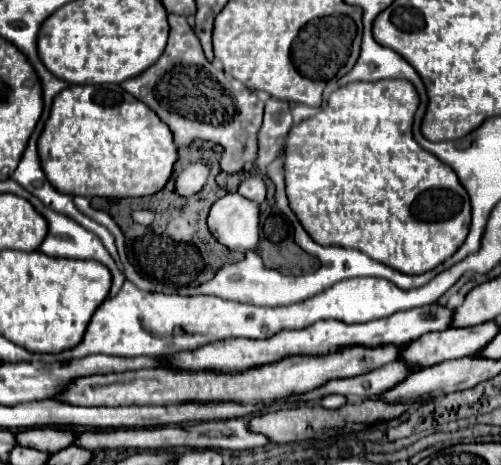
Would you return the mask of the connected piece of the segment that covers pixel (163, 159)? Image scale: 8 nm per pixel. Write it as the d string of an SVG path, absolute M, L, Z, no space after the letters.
M120 84L68 86L62 90L54 98L52 114L38 138L38 154L46 178L58 192L86 198L136 198L156 194L170 180L178 160L178 148L168 124L164 124L142 100L136 100L132 94L124 92Z

